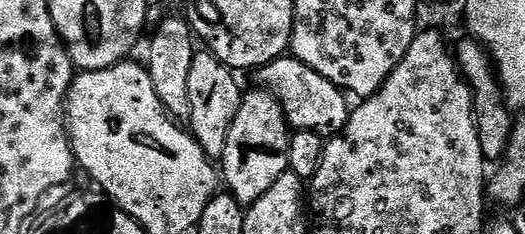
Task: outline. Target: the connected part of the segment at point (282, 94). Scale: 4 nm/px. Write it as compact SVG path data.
M292 54L280 56L278 60L256 69L255 76L261 83L258 85L271 93L283 106L290 129L299 132L311 130L326 138L345 131L351 111L350 97L331 82L327 82L323 74L315 74L311 66L296 60Z

